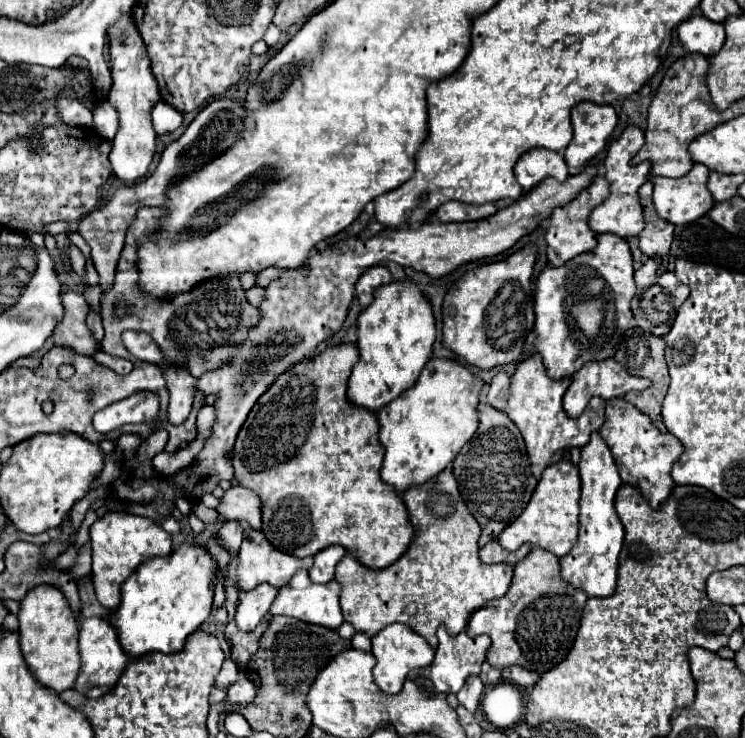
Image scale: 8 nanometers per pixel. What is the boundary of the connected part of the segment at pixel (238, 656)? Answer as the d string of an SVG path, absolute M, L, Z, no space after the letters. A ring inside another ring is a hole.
M234 621L226 625L226 637L232 641L232 659L240 667L246 667L248 665L250 657L258 649L258 639L266 631L266 627L268 627L268 623L260 623L254 631L246 633L246 631L240 631Z

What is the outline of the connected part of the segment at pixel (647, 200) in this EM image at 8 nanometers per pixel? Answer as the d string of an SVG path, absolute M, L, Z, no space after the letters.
M646 181L640 191L640 205L644 209L644 231L638 235L640 239L640 251L648 257L660 257L666 259L668 251L670 251L670 243L672 243L672 235L674 235L674 225L666 223L662 217L658 217L658 213L654 211L654 203L652 203L652 181Z

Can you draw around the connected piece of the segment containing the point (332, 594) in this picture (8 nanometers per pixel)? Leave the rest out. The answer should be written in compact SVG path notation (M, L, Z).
M300 569L294 573L294 577L290 579L290 583L286 587L282 587L272 603L270 613L272 615L286 615L286 617L294 617L300 619L304 623L314 623L314 625L322 625L328 629L338 629L344 623L342 611L340 611L340 585L336 581L330 581L326 585L316 585L310 581L308 571Z

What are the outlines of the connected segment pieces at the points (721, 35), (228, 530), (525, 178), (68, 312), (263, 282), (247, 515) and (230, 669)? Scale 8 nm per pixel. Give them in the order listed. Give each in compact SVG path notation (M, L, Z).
M694 15L678 27L678 37L690 53L712 57L726 39L722 23L710 23L704 15Z
M226 521L220 531L218 531L218 537L222 541L222 547L232 555L236 555L240 551L240 543L242 543L242 537L244 537L244 529L236 523L236 521Z
M534 149L534 151L528 151L528 155L522 155L522 161L518 161L514 167L514 173L522 189L530 191L542 179L548 179L548 177L564 181L568 177L568 167L560 153L554 153L548 149Z
M68 291L62 295L62 305L64 305L64 317L58 323L56 333L52 333L54 343L68 345L82 355L94 355L98 345L90 329L86 327L86 315L90 307L84 301L84 295Z
M264 269L256 275L256 287L266 287L272 279L276 279L282 271L280 269Z
M230 487L220 505L216 507L216 511L224 517L224 519L236 519L236 521L248 521L248 525L252 529L260 529L262 527L262 511L260 511L260 499L258 495L254 495L254 491L246 489L246 487Z
M226 657L222 669L220 669L218 677L216 677L216 687L218 687L218 689L226 689L226 685L228 685L228 683L234 683L236 677L238 677L236 663L234 663L230 657Z

